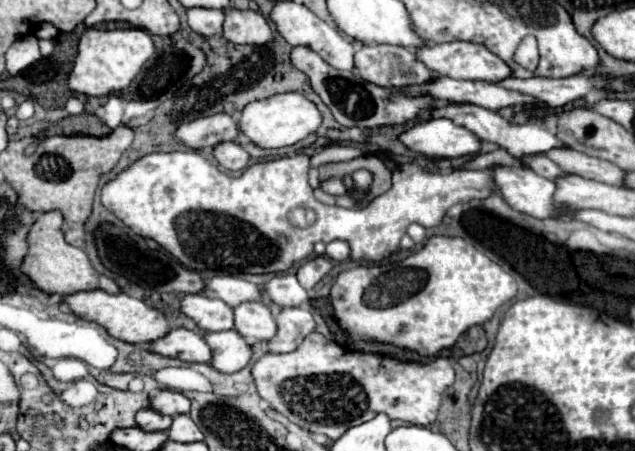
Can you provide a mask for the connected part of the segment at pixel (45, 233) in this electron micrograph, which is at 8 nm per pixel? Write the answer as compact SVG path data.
M44 212L38 214L30 232L28 232L28 256L24 258L24 264L20 268L24 268L24 274L36 284L36 288L40 288L46 294L74 294L74 292L82 292L82 290L104 290L110 294L118 294L118 286L98 274L88 256L84 254L82 248L74 248L64 240L64 234L60 230L62 226L62 214L60 212Z

